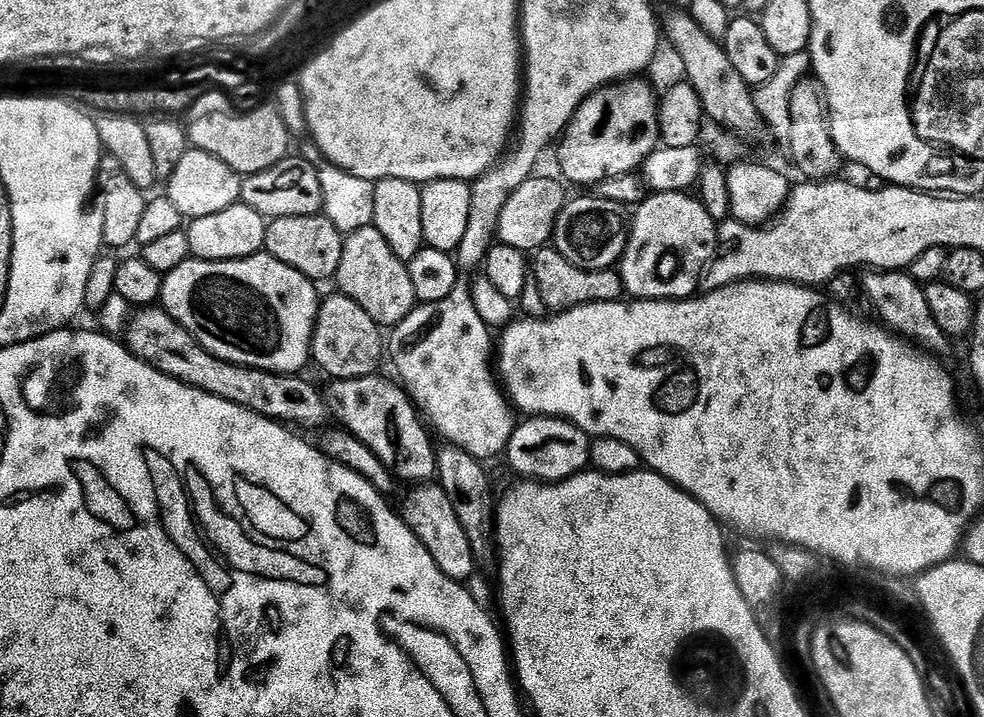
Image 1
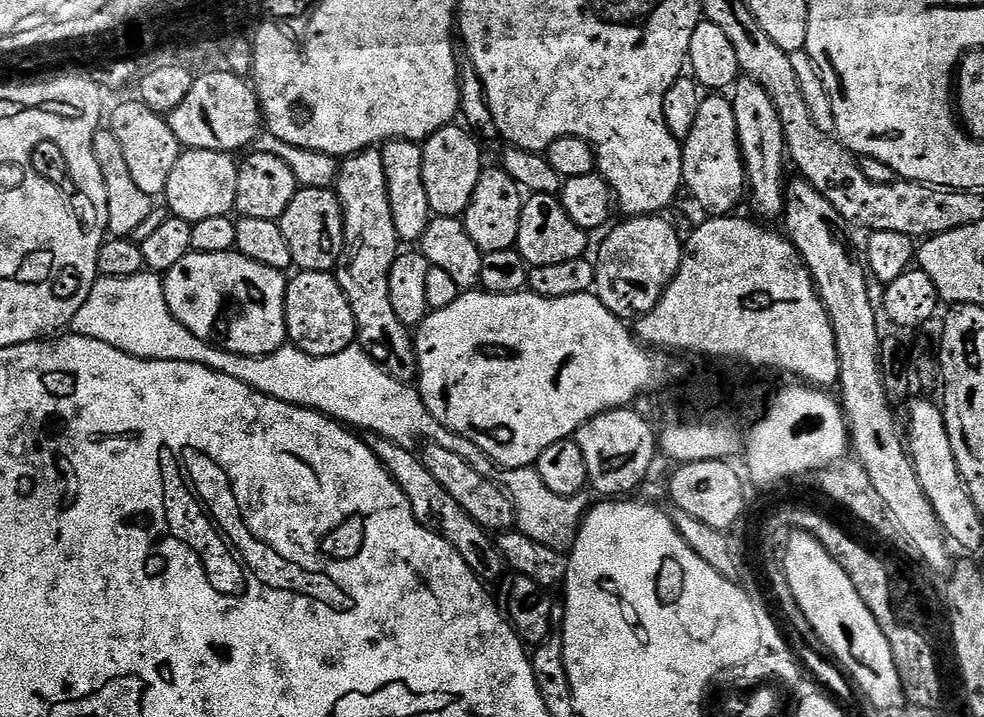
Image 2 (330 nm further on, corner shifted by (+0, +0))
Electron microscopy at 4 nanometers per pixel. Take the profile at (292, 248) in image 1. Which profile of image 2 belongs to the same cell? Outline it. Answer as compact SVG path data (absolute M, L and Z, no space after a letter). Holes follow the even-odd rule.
M301 187L278 221L282 238L290 246L292 263L302 272L332 272L344 253L344 207L331 187Z

